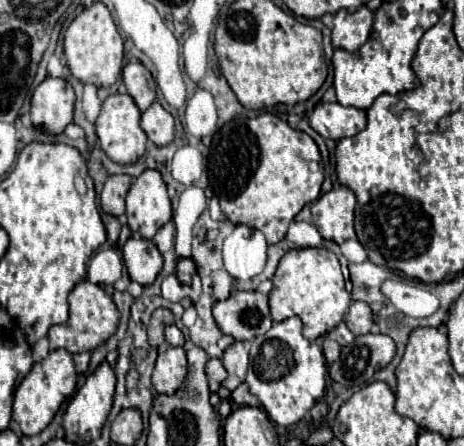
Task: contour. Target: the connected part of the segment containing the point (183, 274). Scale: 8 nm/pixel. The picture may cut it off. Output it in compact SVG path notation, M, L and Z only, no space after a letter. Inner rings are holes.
M178 258L178 266L176 266L176 276L180 280L180 284L190 284L192 276L196 272L196 264L192 258Z

